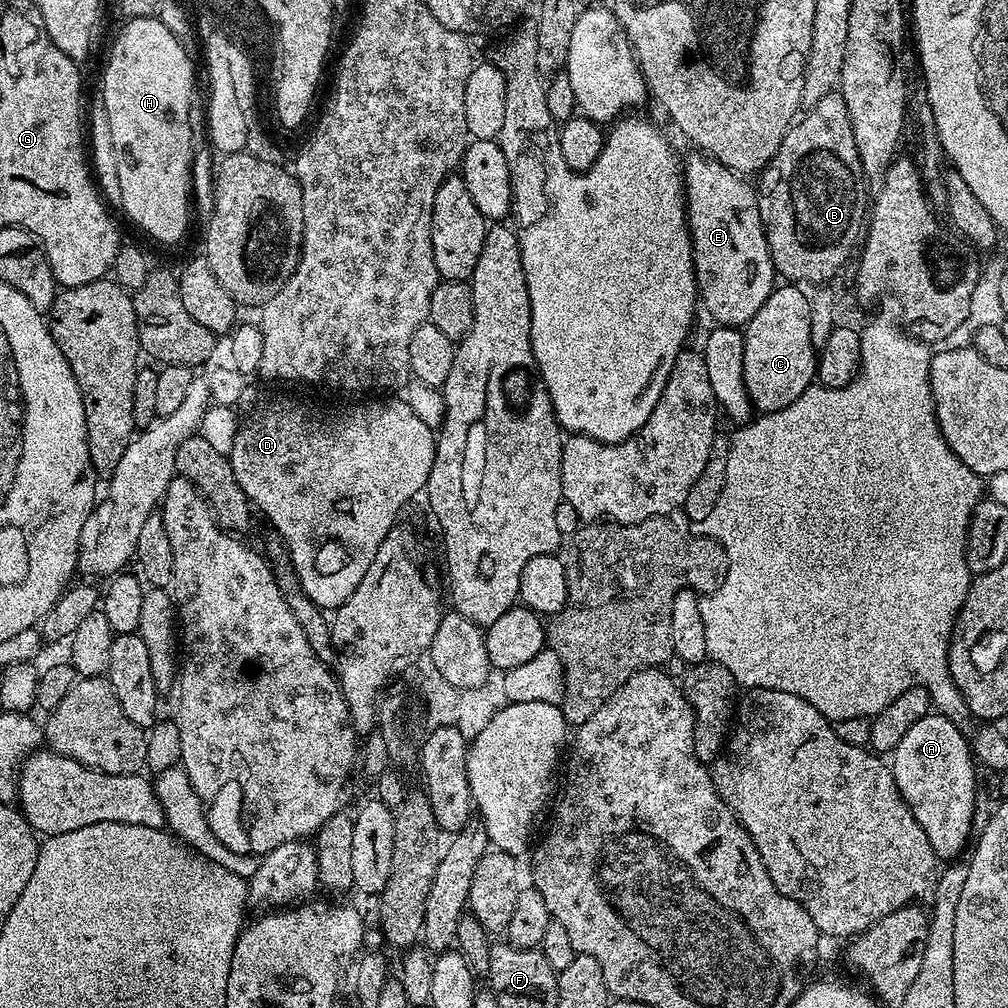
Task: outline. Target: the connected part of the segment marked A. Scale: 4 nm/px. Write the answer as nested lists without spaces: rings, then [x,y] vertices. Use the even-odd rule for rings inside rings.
[[[929,714],[915,722],[914,726],[910,727],[910,730],[903,735],[896,748],[891,751],[890,767],[902,798],[910,806],[918,826],[922,826],[922,830],[926,830],[926,838],[930,838],[930,846],[934,846],[936,857],[944,862],[955,861],[959,857],[956,855],[964,847],[966,847],[965,849],[969,847],[968,836],[973,835],[972,815],[976,809],[977,765],[974,763],[969,737],[961,733],[958,726],[954,726],[954,722],[950,722],[946,717]]]

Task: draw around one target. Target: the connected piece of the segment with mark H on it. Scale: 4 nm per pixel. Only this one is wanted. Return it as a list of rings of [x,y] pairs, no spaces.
[[[134,17],[129,19],[124,29],[116,36],[112,44],[112,53],[108,56],[108,65],[104,68],[104,85],[102,91],[104,101],[108,103],[108,125],[110,140],[116,149],[116,169],[118,170],[118,186],[122,186],[120,204],[124,212],[145,232],[164,244],[172,244],[184,236],[188,228],[188,187],[192,184],[192,87],[196,84],[196,76],[192,73],[192,60],[189,49],[180,44],[177,37],[171,33],[162,22],[150,17]]]

